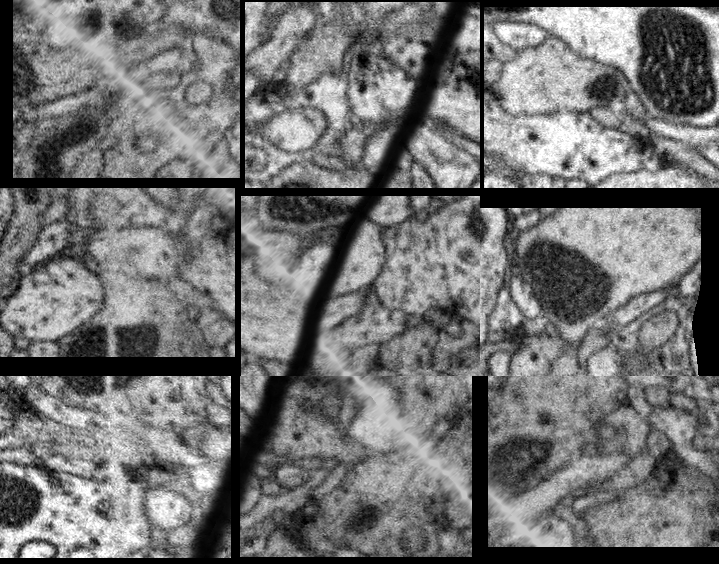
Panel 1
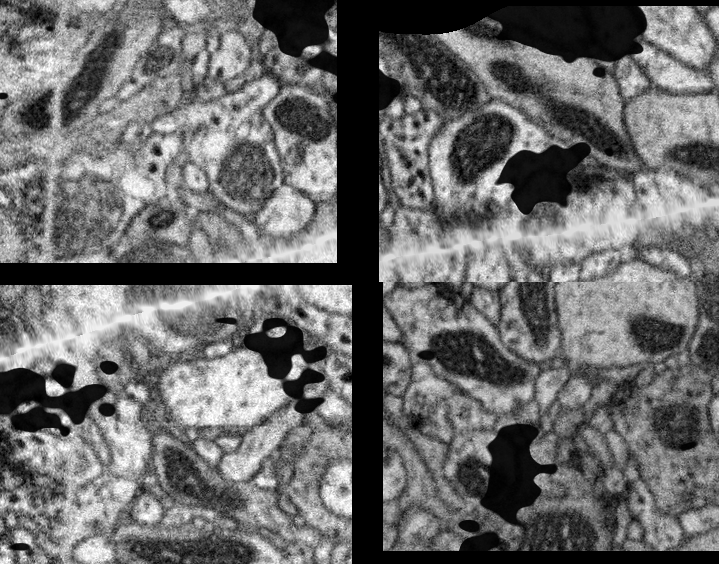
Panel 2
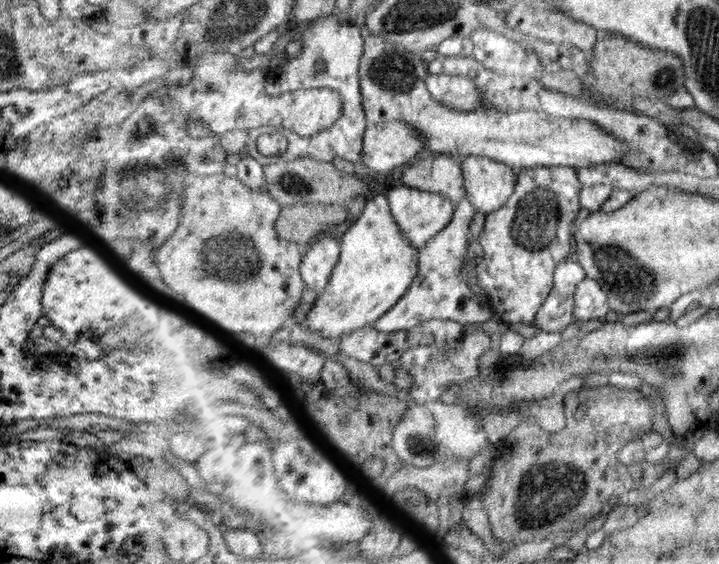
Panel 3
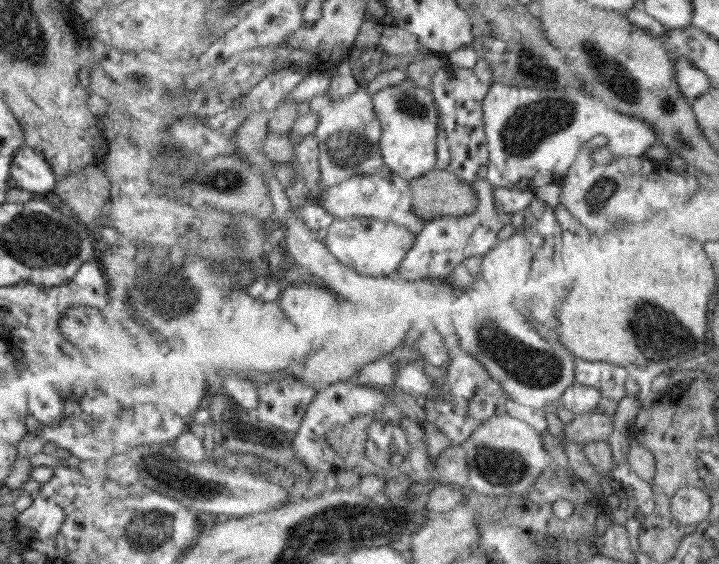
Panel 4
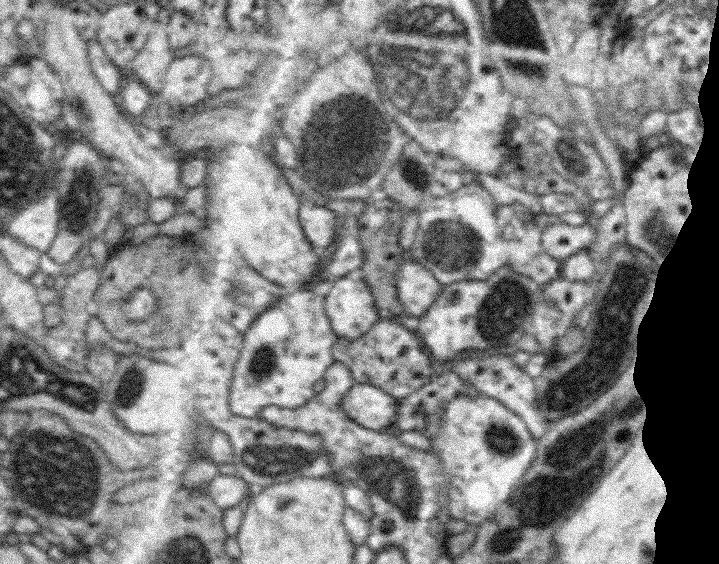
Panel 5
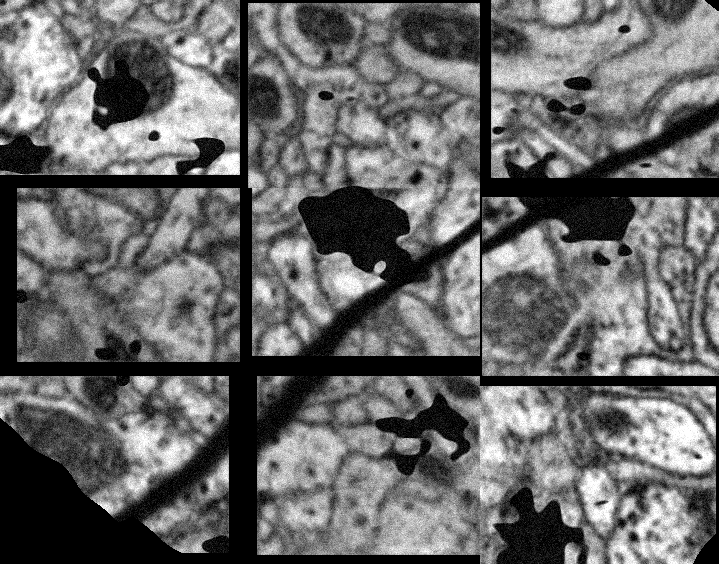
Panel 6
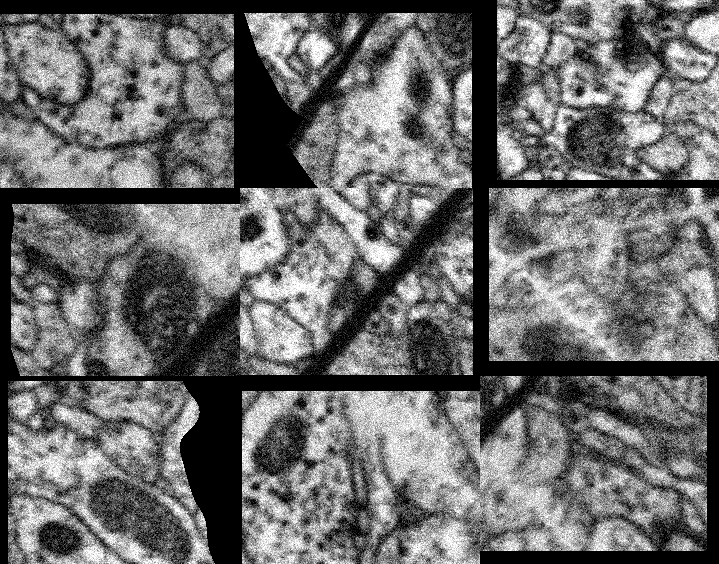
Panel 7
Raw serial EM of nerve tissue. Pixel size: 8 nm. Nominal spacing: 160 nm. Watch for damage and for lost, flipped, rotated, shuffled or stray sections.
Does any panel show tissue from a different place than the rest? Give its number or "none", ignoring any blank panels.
7

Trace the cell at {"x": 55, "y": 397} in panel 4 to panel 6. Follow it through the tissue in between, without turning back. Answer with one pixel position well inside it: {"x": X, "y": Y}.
{"x": 702, "y": 224}

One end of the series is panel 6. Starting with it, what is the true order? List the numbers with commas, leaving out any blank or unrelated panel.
6, 4, 2, 5, 3, 1

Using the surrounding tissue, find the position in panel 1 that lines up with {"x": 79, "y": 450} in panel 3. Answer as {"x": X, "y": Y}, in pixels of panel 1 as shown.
{"x": 34, "y": 476}

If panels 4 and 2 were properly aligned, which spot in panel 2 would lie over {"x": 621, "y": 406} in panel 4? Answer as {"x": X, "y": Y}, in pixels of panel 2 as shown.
{"x": 606, "y": 406}

